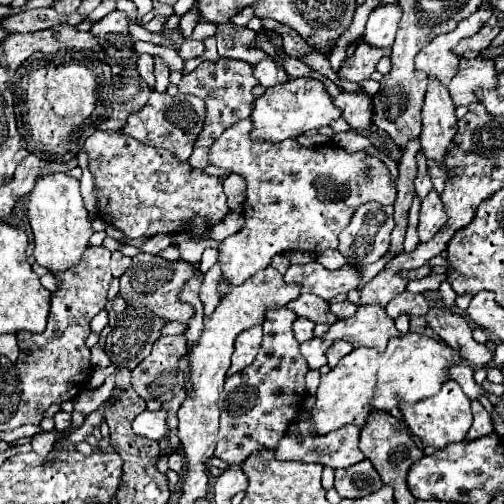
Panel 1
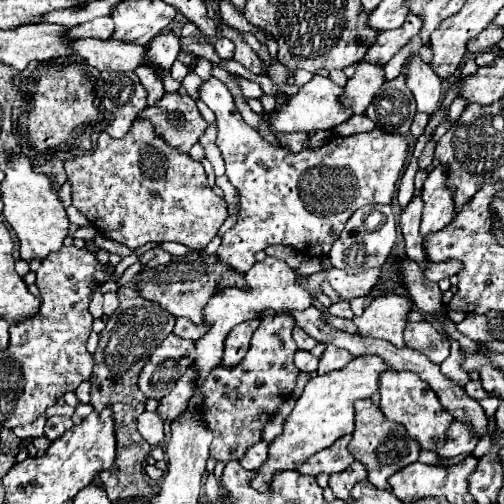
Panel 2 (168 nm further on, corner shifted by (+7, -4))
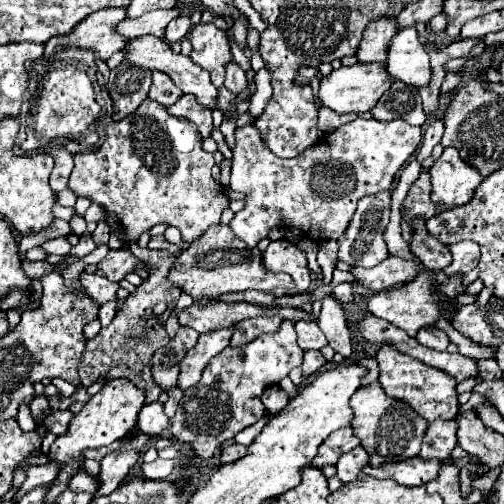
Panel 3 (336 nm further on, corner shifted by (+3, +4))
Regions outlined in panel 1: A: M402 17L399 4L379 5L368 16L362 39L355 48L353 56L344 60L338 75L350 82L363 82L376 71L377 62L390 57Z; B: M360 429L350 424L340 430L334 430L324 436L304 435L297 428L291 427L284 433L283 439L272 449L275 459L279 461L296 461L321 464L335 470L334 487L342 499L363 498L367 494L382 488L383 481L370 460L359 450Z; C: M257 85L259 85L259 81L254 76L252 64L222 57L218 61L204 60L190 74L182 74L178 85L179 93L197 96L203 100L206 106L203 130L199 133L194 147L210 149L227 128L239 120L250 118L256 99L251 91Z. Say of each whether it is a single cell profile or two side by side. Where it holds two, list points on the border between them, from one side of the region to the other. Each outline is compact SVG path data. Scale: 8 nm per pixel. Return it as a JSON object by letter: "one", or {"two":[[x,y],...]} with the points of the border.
{"A":{"two":[[361,39],[376,47],[391,47]]},"B":{"two":[[364,459],[348,467],[340,467],[335,470]]},"C":"one"}

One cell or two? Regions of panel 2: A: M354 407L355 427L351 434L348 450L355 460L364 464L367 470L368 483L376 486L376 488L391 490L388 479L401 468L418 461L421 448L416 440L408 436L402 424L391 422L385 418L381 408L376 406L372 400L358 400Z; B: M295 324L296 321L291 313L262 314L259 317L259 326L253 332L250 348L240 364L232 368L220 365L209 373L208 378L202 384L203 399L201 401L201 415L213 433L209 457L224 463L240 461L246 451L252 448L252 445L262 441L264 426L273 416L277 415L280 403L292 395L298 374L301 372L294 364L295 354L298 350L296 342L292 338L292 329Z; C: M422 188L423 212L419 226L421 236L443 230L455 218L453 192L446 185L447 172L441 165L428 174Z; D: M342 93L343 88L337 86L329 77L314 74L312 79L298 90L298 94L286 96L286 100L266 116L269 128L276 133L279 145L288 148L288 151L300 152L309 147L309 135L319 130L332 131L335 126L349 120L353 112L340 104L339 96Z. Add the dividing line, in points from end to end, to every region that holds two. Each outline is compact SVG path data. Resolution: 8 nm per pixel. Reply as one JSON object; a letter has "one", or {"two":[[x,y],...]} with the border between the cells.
{"A":"one","B":"one","C":"one","D":{"two":[[276,133],[302,131],[309,134]]}}

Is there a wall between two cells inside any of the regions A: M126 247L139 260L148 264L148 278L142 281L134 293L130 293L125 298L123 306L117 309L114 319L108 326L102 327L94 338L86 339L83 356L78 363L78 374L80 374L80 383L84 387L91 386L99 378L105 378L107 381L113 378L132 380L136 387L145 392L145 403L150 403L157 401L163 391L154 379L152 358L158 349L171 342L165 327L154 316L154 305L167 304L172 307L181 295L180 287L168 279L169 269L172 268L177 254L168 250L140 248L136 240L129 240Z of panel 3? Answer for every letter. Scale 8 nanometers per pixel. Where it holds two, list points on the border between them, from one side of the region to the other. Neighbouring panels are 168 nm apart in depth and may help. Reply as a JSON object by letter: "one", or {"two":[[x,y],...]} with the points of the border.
{"A":"one"}

